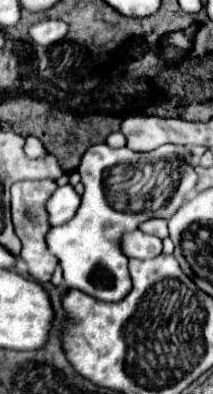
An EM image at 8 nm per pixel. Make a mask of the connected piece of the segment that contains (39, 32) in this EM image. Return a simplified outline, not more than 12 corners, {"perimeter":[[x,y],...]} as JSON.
{"perimeter":[[40,21],[30,27],[38,45],[52,45],[68,31],[64,21]]}

